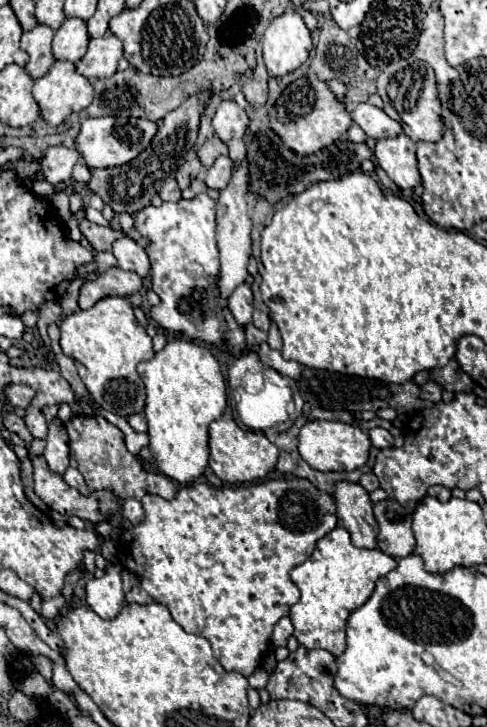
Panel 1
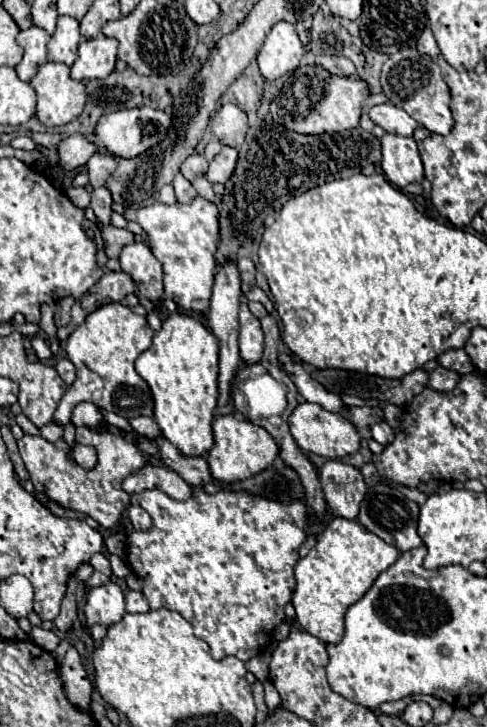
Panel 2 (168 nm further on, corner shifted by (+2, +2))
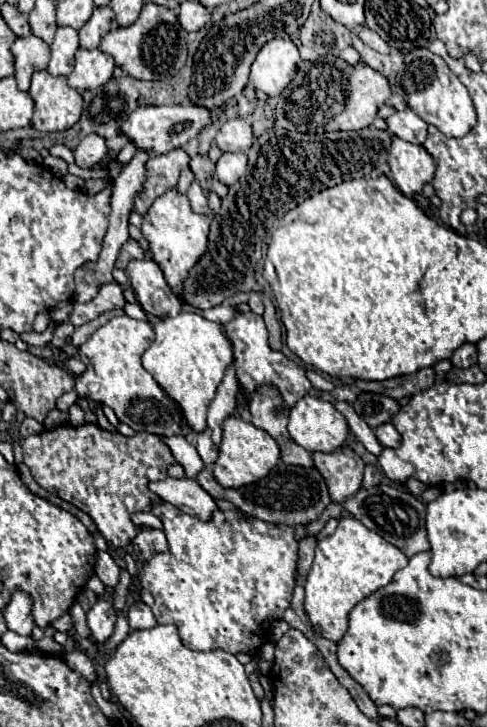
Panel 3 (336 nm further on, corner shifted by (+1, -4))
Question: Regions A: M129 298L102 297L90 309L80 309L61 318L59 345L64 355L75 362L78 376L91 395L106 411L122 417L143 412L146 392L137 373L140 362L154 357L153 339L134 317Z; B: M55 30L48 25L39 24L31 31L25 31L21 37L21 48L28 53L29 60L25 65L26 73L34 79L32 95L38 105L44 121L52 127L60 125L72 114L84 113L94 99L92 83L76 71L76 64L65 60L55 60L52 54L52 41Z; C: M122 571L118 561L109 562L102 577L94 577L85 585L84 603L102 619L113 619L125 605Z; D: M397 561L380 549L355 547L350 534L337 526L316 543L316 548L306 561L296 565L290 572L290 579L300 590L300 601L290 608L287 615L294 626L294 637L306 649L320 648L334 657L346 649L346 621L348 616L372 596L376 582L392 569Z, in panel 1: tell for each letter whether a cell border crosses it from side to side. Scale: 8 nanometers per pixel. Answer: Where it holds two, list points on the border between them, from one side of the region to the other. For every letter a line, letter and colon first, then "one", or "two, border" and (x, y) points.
A: one
B: two, border (55, 60), (46, 74), (34, 80)
C: one
D: one

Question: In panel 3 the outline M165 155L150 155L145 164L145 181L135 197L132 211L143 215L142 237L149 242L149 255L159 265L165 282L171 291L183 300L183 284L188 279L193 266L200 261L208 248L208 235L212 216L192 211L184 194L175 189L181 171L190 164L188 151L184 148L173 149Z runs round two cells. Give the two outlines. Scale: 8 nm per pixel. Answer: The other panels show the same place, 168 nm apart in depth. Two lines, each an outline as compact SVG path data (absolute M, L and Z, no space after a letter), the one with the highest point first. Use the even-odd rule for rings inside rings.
M184 148L173 149L164 154L150 155L146 162L145 181L135 197L132 211L145 214L157 198L175 188L181 171L190 164L188 151Z
M175 188L157 198L149 210L143 214L143 225L140 229L142 237L149 242L149 255L159 265L165 282L181 302L184 302L185 280L188 279L193 266L207 251L208 235L212 224L212 216L194 213L186 195L178 193Z

